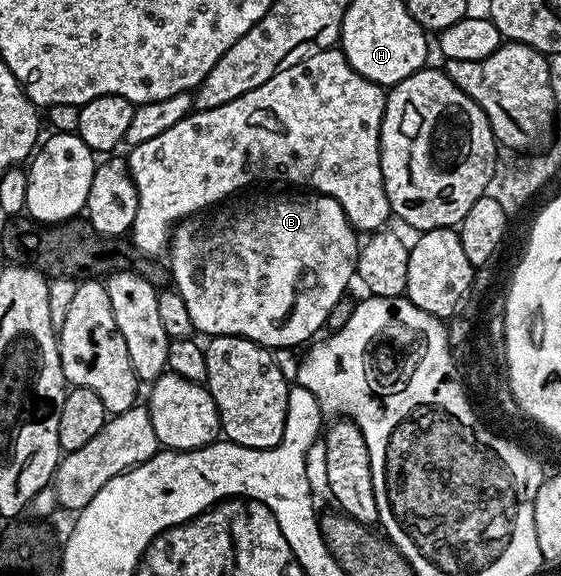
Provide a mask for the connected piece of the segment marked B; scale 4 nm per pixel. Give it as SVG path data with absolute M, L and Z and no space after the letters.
M316 191L298 193L301 193L298 197L269 197L266 201L253 201L250 205L230 204L225 207L230 207L230 209L222 208L217 211L222 211L222 213L214 212L212 214L214 217L210 221L205 218L208 216L201 215L196 219L186 219L174 228L167 250L167 264L171 270L172 284L177 293L183 295L183 303L187 303L187 312L191 314L194 330L198 334L205 333L206 338L242 337L243 339L251 339L255 344L264 345L266 349L272 351L275 349L293 349L301 344L301 346L304 346L306 343L312 342L325 329L325 320L332 307L346 296L345 288L348 287L349 280L354 280L357 271L359 239L357 241L358 234L355 232L352 223L347 219L343 207L339 207L339 203L335 203L335 199L331 199L326 193Z

